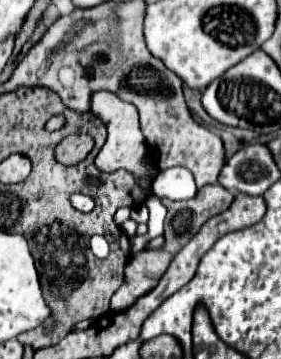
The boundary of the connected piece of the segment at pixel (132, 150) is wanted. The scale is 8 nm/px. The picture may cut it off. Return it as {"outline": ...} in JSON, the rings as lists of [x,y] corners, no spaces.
{"outline":[[[95,92],[91,98],[91,110],[107,126],[107,144],[103,144],[101,154],[97,154],[97,168],[109,172],[109,166],[121,166],[137,178],[137,166],[151,166],[151,154],[143,140],[139,128],[139,116],[133,104],[119,100],[113,92]]]}

